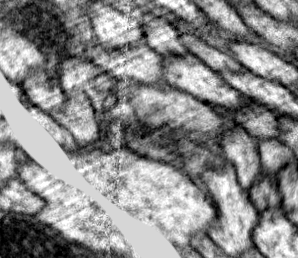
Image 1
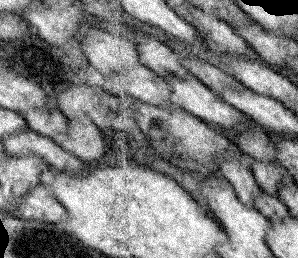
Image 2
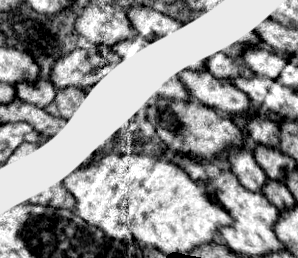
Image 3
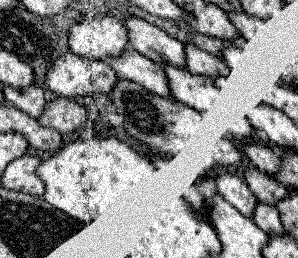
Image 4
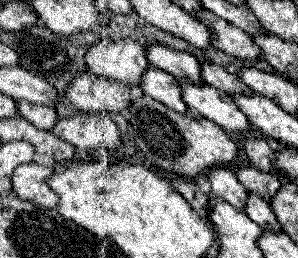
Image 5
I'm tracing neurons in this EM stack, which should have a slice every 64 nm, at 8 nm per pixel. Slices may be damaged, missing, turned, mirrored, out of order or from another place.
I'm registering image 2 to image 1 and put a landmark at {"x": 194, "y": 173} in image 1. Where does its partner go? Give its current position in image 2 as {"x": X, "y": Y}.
{"x": 194, "y": 190}

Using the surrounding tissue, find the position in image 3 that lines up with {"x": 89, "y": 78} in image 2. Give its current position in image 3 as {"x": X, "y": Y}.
{"x": 75, "y": 42}

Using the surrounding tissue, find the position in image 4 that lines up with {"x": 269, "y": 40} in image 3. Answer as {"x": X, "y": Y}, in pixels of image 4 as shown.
{"x": 238, "y": 29}

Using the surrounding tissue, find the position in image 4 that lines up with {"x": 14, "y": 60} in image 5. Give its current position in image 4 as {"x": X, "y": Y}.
{"x": 3, "y": 48}

